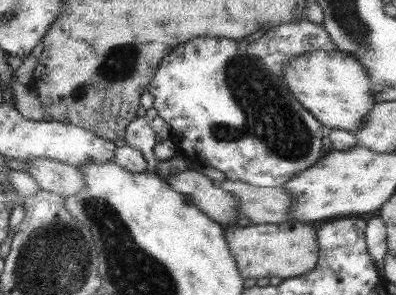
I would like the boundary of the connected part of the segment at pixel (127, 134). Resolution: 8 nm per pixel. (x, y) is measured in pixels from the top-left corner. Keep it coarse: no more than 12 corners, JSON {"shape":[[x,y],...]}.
{"shape":[[143,117],[125,126],[122,139],[140,151],[155,173],[156,133]]}

